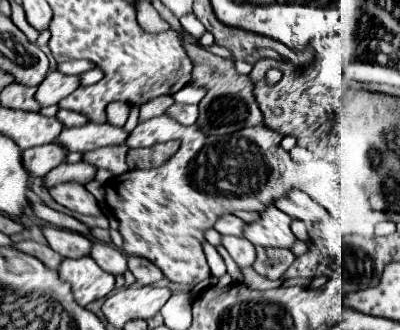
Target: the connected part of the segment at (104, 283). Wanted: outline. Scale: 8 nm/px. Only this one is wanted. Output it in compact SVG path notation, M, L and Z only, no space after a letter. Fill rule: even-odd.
M92 257L62 259L56 269L60 279L72 285L74 299L86 307L90 301L106 297L114 289L114 275L102 271Z

